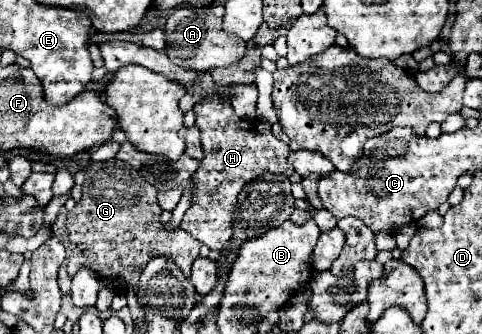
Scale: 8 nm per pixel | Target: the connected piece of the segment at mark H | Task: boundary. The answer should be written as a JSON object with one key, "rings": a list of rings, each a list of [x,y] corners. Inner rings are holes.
{"rings":[[[217,98],[201,100],[195,104],[195,126],[201,132],[201,146],[205,158],[201,160],[193,182],[193,206],[185,212],[181,228],[187,230],[195,240],[209,246],[209,250],[221,250],[231,238],[231,222],[235,200],[243,186],[267,172],[291,176],[295,170],[287,166],[289,146],[277,140],[271,134],[269,124],[261,124],[259,120],[243,120],[239,118],[231,104],[219,102]]]}

